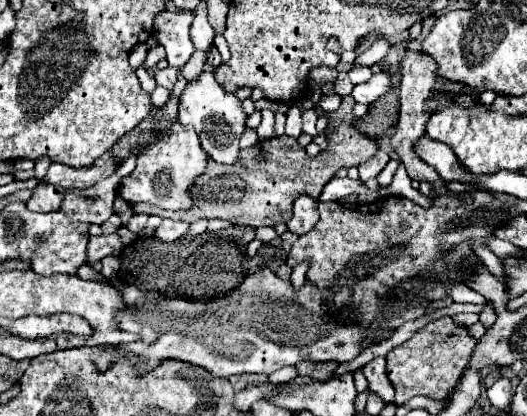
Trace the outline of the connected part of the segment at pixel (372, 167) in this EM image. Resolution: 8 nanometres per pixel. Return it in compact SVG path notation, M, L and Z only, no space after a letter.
M376 151L376 155L372 159L368 159L366 163L358 165L358 171L360 171L360 181L368 181L368 179L376 179L378 173L386 167L386 163L390 161L388 153L386 151Z

